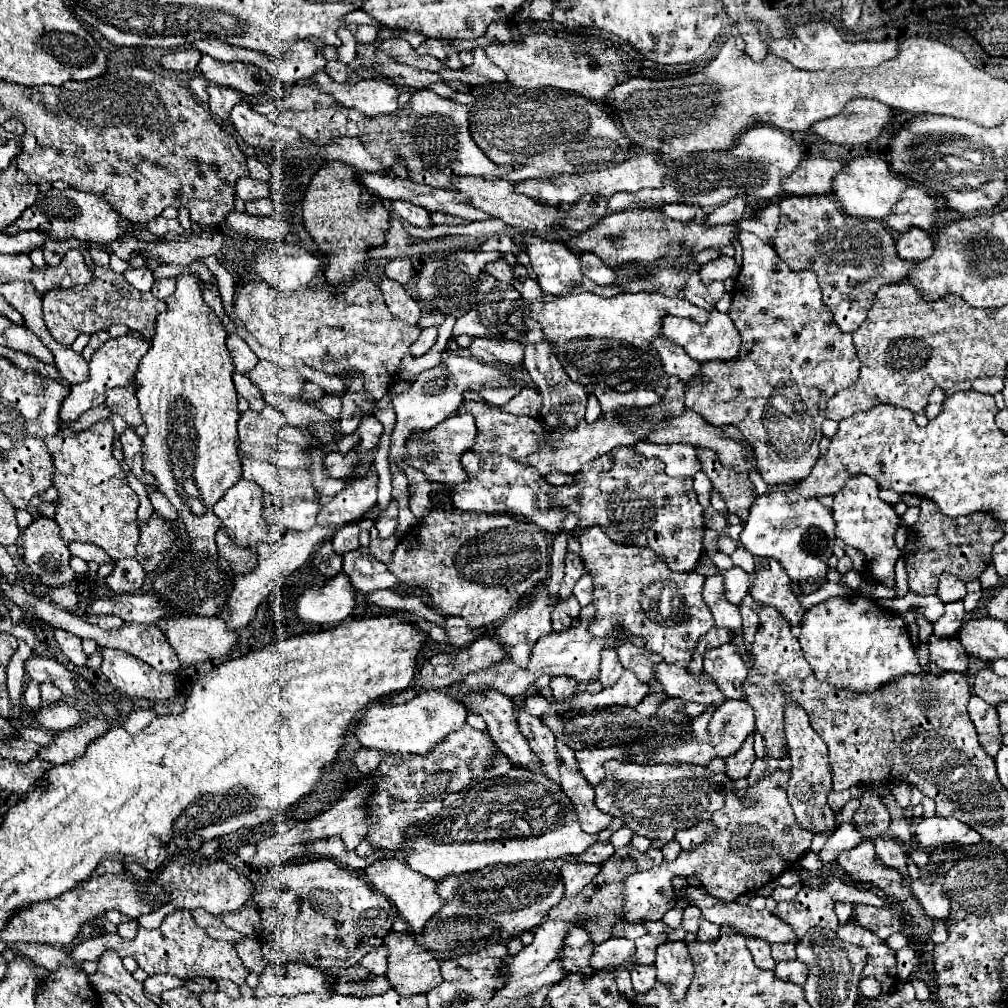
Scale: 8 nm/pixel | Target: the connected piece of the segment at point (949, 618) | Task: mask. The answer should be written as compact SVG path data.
M946 602L944 616L934 624L934 634L940 638L954 638L964 624L964 606L962 602Z

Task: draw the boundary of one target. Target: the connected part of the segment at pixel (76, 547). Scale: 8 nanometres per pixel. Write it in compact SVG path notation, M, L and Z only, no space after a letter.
M70 544L68 546L70 548L70 554L74 554L74 556L80 556L80 558L84 558L86 562L96 562L96 564L116 564L114 562L114 558L110 558L102 548L98 548L98 546L90 546L90 544Z

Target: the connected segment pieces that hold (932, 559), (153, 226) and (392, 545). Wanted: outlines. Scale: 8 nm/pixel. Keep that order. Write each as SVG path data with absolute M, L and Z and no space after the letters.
M922 500L922 504L920 504L920 518L908 530L908 540L906 540L906 546L902 550L902 558L906 562L906 572L908 572L908 588L910 588L910 592L920 594L920 596L936 594L936 590L938 590L938 578L944 572L956 574L962 582L976 580L986 570L986 566L990 564L990 550L992 550L992 546L1000 541L1004 534L1002 524L994 522L994 517L990 516L990 514L977 512L970 514L970 516L962 516L962 518L946 518L934 506L934 502Z
M50 188L48 192L40 192L36 196L36 202L26 208L22 212L22 216L10 224L4 232L8 234L18 234L18 232L26 232L26 230L46 230L54 240L68 240L68 238L78 238L78 240L86 240L86 242L110 242L114 238L118 238L118 234L122 236L124 232L130 230L150 230L156 236L168 234L168 232L186 232L178 220L166 220L166 218L152 218L150 222L128 222L124 216L120 216L120 212L116 212L106 200L102 200L98 194L90 194L90 192L78 192L78 190L56 190Z
M373 526L371 528L369 554L374 556L378 561L388 564L397 545L398 539L395 536L382 540L378 536L376 527Z

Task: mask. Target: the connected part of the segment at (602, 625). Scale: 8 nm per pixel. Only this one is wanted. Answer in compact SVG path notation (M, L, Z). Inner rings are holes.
M592 526L590 530L582 532L578 536L580 542L580 558L584 562L586 574L590 574L594 582L594 600L592 604L598 608L594 626L594 634L606 636L620 628L620 634L626 636L638 636L646 642L646 648L660 654L668 664L686 667L692 660L694 646L698 644L698 638L704 634L704 630L710 630L714 626L714 618L710 614L710 608L702 600L702 582L704 576L696 572L672 572L664 558L656 556L650 548L638 548L638 546L620 546L614 544L600 526Z

